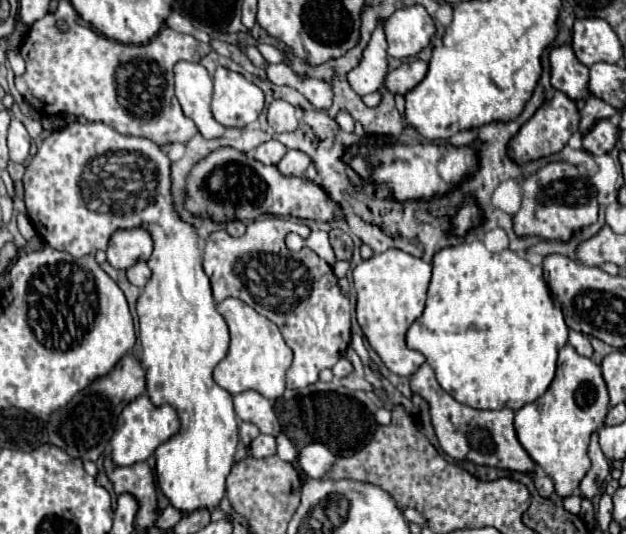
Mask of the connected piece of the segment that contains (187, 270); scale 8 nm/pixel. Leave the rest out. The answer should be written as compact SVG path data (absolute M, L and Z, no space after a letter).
M71 123L61 131L51 133L37 155L25 169L25 203L27 215L37 233L59 251L73 257L95 255L107 249L107 241L115 229L143 227L153 239L153 253L147 261L151 279L137 299L139 339L143 345L141 365L147 371L147 393L155 405L169 403L177 409L181 431L157 447L157 481L171 505L181 511L207 507L213 511L225 495L225 479L231 471L235 449L239 443L239 427L233 411L233 397L213 381L213 369L227 355L229 331L219 315L209 277L203 269L199 233L191 223L185 223L175 211L171 195L171 161L163 147L151 139L119 135L105 123Z

